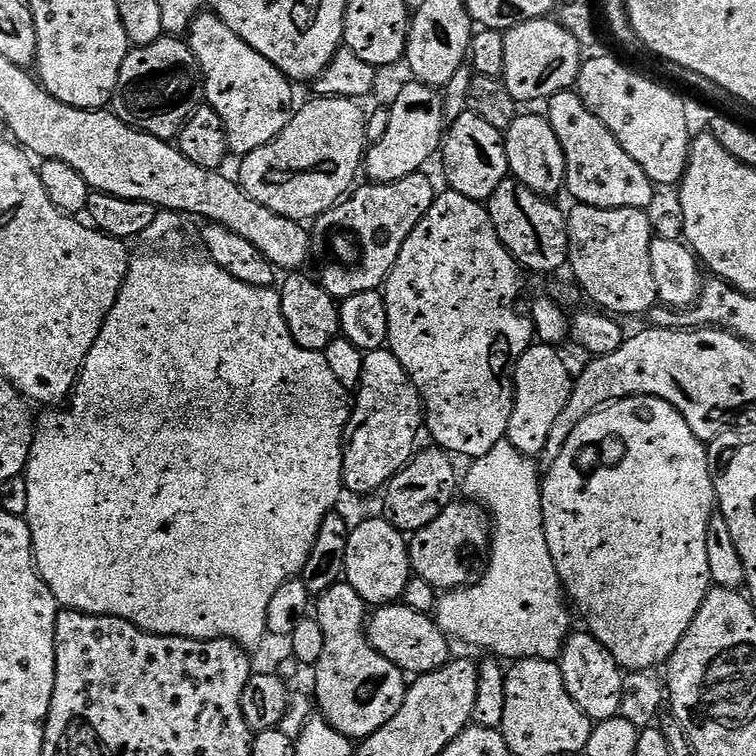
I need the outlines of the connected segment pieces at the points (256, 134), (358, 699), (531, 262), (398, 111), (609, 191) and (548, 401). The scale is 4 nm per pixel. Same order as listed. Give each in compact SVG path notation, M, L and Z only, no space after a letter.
M204 10L193 18L186 33L186 43L200 64L200 71L204 73L204 95L207 107L213 108L226 126L228 150L233 157L249 156L254 150L269 144L288 125L294 111L293 81L279 72L265 56L258 54L258 50L242 42L242 38L238 38L238 34L234 34L234 30L226 26L226 22L219 20L215 12Z
M346 582L336 583L326 590L325 593L317 595L314 600L314 615L318 626L322 626L322 635L326 638L326 650L322 650L322 658L314 666L316 672L316 692L314 700L322 711L323 719L333 724L343 736L353 742L366 739L370 734L382 730L398 710L404 705L404 693L406 691L406 673L390 658L382 658L378 650L368 640L366 621L370 616L369 605Z
M505 178L486 201L498 238L517 264L532 272L556 272L568 264L568 218L565 209L547 196L539 196L522 182Z
M413 82L406 86L398 100L388 108L390 126L386 126L386 134L375 141L367 149L363 171L368 171L367 179L374 184L398 182L410 174L421 171L424 163L432 155L439 153L446 135L444 118L444 98L430 84Z
M569 90L549 96L546 107L547 120L565 151L566 192L573 196L571 199L575 203L599 208L651 209L657 189L646 170L622 150L618 138L614 138L614 134L610 134L602 121L584 105L579 91Z
M536 342L514 365L514 395L506 439L522 454L533 458L544 451L546 438L550 438L550 430L572 393L573 373L568 373L567 362L556 352L559 351L553 345Z

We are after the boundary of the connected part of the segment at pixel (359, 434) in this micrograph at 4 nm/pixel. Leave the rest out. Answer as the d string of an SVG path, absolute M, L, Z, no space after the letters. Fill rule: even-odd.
M385 346L367 353L360 386L354 396L352 417L344 431L345 489L360 496L367 492L379 493L412 459L425 420L418 390L391 348Z

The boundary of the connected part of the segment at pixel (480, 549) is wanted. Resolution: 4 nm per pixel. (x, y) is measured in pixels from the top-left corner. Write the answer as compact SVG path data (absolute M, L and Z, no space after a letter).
M459 502L448 504L446 510L442 510L442 514L434 518L434 522L430 522L430 526L411 533L410 536L408 557L412 563L412 571L415 575L426 578L426 582L430 582L430 586L434 586L437 590L467 588L469 584L478 584L488 568L488 557L492 555L492 533L494 531L492 518L483 504L464 503L468 504L459 504Z

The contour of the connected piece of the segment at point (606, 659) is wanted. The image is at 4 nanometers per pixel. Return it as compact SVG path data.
M573 631L564 644L558 663L570 698L578 702L580 709L592 721L609 720L620 715L625 673L620 663L614 658L614 654L610 654L610 650L606 650L606 646L602 646L602 642L598 642L598 638L594 638L591 632Z

